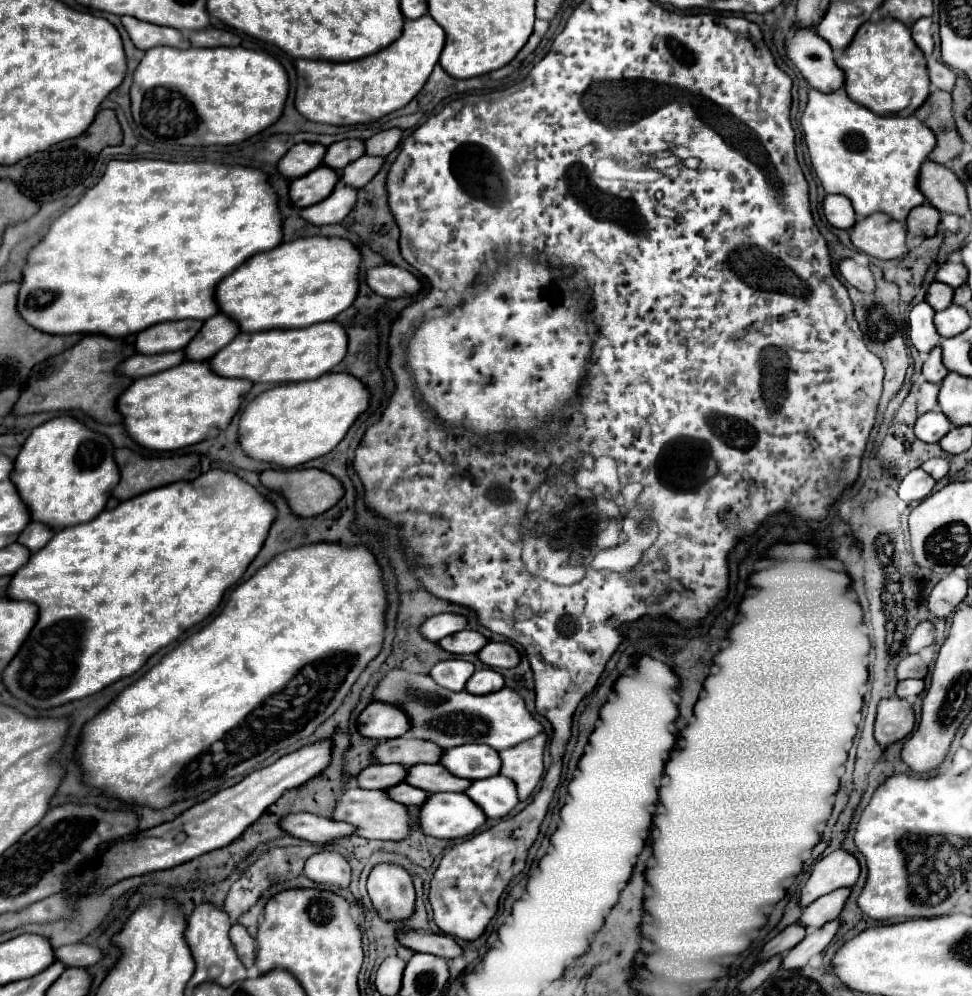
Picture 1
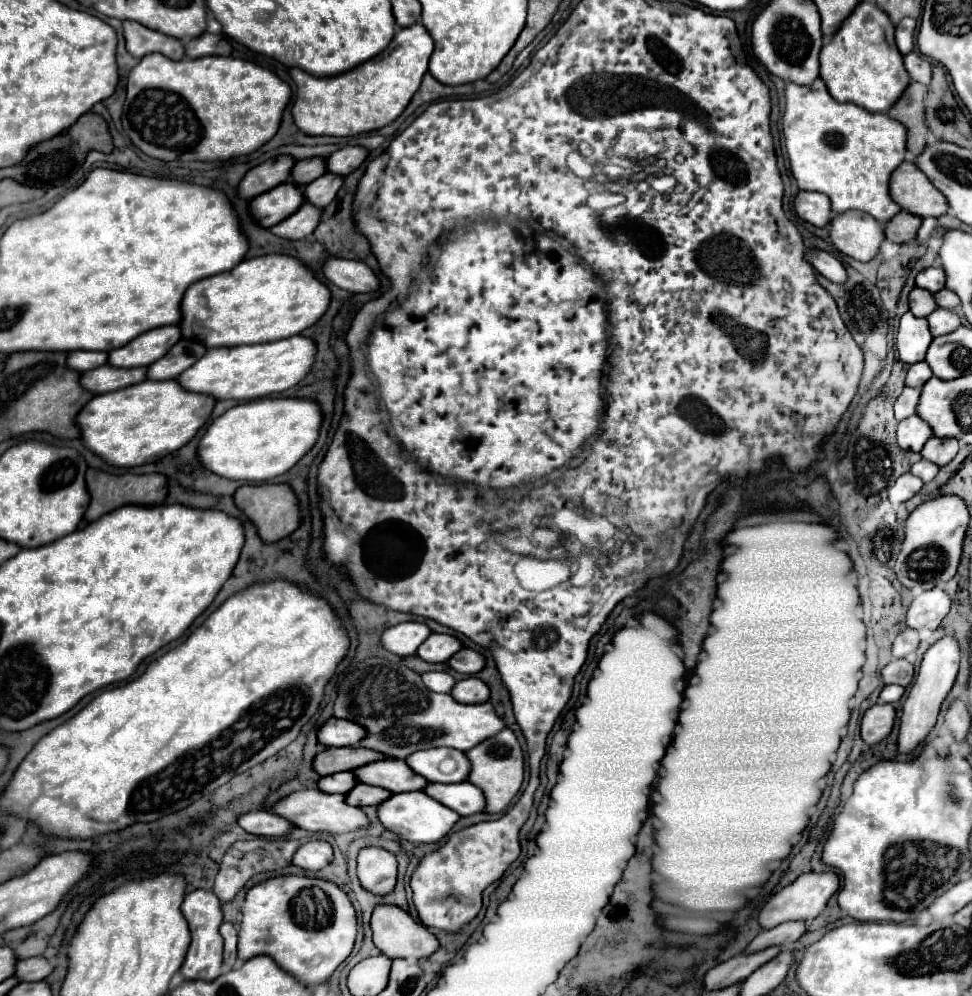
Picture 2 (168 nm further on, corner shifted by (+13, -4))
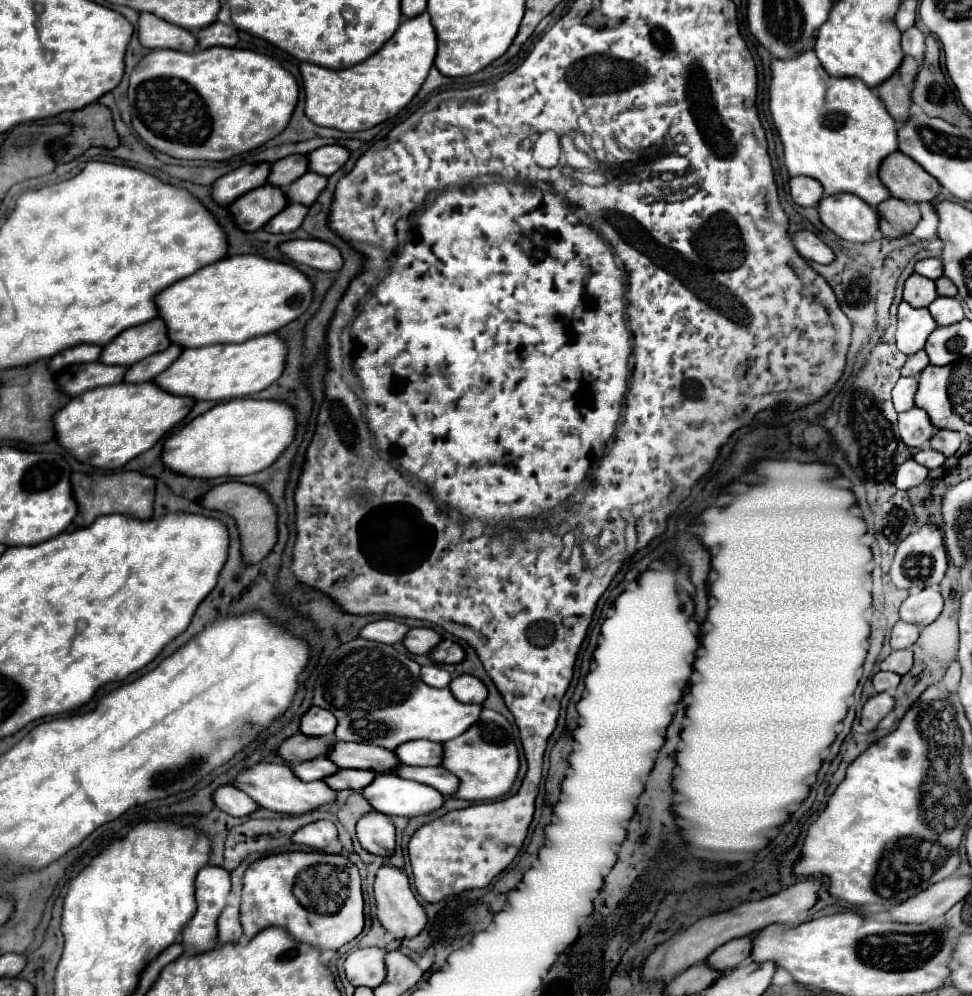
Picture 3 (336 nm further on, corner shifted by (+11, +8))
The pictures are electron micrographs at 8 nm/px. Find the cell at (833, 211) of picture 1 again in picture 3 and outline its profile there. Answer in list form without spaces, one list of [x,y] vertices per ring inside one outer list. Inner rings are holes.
[[[796,176],[790,180],[790,196],[798,206],[818,206],[818,200],[824,196],[824,188],[814,178]]]

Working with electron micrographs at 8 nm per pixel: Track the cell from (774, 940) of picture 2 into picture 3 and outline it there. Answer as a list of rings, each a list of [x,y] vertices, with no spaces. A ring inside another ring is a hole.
[[[756,932],[746,934],[742,938],[734,938],[730,942],[726,942],[724,946],[716,948],[710,956],[708,956],[708,964],[714,966],[716,970],[734,970],[740,962],[744,962],[750,954],[752,954],[752,942],[756,938]]]

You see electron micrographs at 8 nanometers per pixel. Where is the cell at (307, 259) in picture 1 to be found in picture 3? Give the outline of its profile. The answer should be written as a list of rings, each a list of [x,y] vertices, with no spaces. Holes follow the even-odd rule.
[[[238,254],[230,258],[222,258],[214,264],[200,268],[196,274],[168,286],[156,298],[156,306],[160,310],[160,318],[168,324],[168,336],[172,342],[184,348],[200,348],[208,344],[238,344],[246,342],[254,336],[270,334],[298,316],[302,316],[314,298],[314,284],[310,278],[298,268],[284,264],[280,260],[264,258],[262,254]]]

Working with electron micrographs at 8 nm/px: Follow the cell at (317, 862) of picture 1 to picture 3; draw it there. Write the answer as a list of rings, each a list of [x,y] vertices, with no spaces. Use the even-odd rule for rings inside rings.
[[[318,820],[318,822],[312,822],[304,828],[300,828],[294,836],[292,836],[292,842],[296,844],[304,844],[312,850],[324,850],[330,842],[334,842],[338,838],[336,834],[336,826],[332,824],[332,820]]]

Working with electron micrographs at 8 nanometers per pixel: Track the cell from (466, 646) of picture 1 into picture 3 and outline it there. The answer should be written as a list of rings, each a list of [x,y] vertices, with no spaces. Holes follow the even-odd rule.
[[[412,628],[404,638],[404,646],[412,654],[428,654],[440,644],[442,636],[432,628]]]

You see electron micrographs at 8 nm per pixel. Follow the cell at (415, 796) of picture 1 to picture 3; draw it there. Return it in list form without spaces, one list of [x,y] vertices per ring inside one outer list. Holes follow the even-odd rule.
[[[338,770],[334,776],[324,778],[332,790],[362,790],[376,778],[376,772],[370,770]]]

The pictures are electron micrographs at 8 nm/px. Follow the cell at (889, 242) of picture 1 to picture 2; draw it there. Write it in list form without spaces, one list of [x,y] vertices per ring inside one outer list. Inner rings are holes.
[[[848,210],[830,220],[830,240],[842,254],[868,262],[878,254],[884,234],[882,226],[870,214]]]

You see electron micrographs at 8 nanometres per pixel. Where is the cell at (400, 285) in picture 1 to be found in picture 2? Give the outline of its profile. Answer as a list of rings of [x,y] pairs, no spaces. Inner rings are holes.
[[[328,258],[322,262],[322,274],[334,286],[348,292],[372,292],[378,288],[378,278],[364,262]]]

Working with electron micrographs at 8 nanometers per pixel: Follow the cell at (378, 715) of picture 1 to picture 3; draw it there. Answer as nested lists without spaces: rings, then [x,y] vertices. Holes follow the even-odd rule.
[[[312,706],[300,722],[300,730],[306,736],[332,736],[336,730],[336,716],[330,710]]]

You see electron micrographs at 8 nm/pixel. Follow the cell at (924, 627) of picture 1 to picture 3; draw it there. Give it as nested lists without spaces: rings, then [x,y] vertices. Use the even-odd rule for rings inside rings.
[[[898,620],[892,628],[892,634],[890,634],[892,650],[910,648],[918,640],[918,634],[920,634],[920,628],[916,624],[908,624],[904,620]]]

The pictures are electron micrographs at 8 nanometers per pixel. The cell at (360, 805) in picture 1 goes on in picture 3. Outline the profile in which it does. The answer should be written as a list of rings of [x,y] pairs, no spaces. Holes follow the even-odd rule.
[[[266,762],[256,764],[254,768],[248,768],[242,774],[238,774],[238,780],[234,782],[234,786],[244,790],[262,808],[268,808],[268,810],[280,812],[280,814],[290,814],[290,816],[306,814],[306,812],[312,812],[312,810],[318,810],[318,808],[322,808],[326,804],[336,802],[336,792],[326,782],[322,782],[322,780],[302,782],[284,764],[266,764]]]

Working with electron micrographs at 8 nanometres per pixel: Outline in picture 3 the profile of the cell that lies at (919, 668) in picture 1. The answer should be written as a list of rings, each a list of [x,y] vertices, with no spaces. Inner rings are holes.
[[[896,650],[886,660],[880,662],[880,670],[890,670],[900,676],[910,672],[912,668],[912,650]]]

